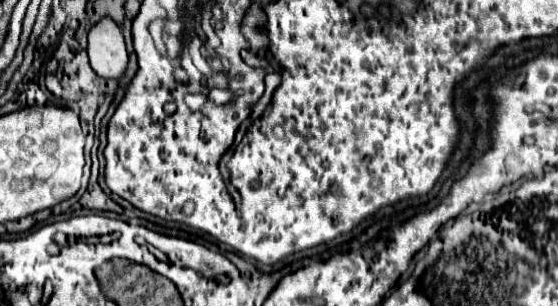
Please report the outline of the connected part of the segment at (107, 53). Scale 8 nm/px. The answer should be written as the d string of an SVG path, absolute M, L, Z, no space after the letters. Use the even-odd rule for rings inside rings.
M101 17L89 31L89 61L93 71L105 79L119 79L127 69L127 51L119 25L111 17Z

